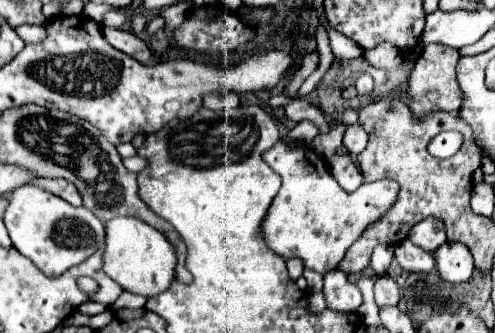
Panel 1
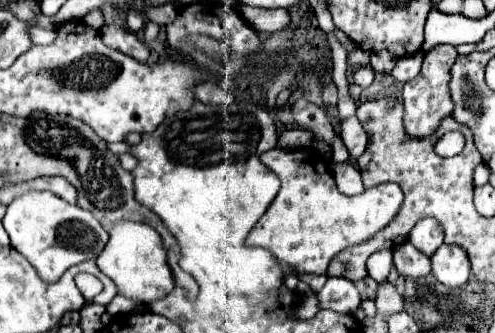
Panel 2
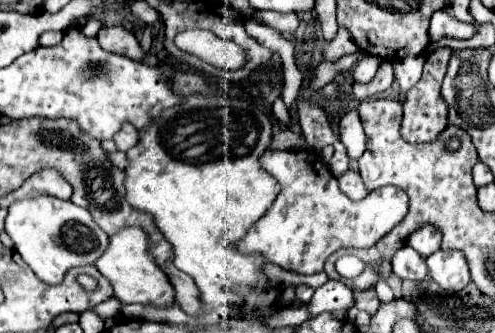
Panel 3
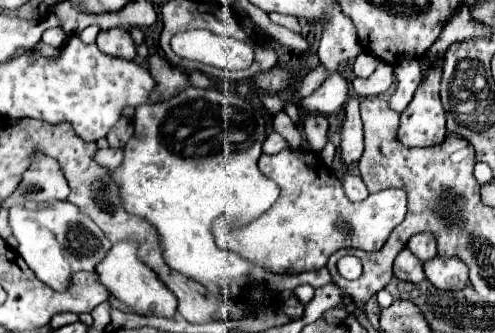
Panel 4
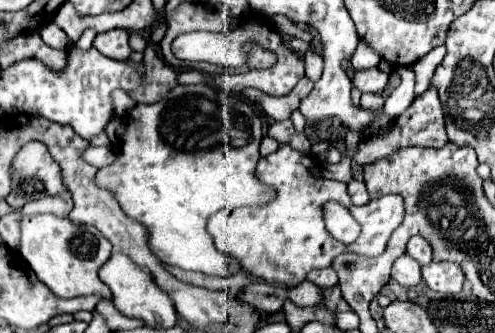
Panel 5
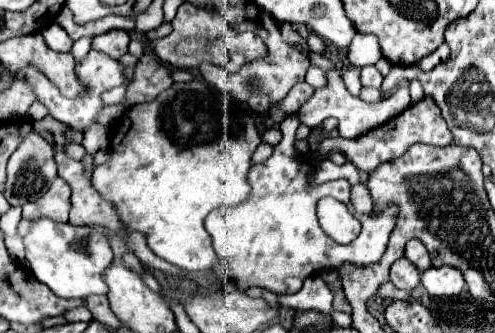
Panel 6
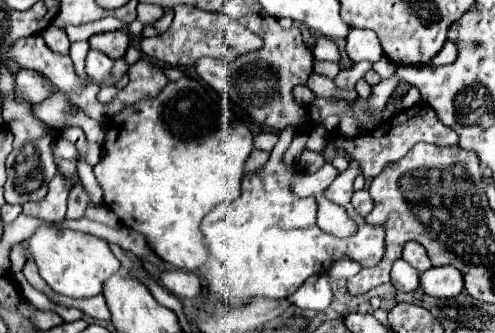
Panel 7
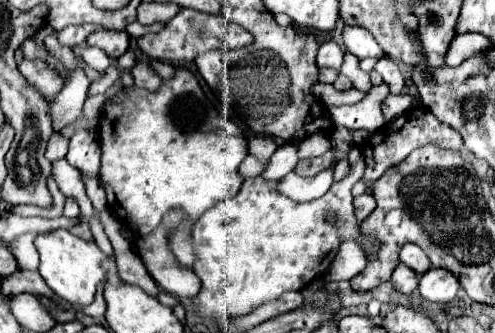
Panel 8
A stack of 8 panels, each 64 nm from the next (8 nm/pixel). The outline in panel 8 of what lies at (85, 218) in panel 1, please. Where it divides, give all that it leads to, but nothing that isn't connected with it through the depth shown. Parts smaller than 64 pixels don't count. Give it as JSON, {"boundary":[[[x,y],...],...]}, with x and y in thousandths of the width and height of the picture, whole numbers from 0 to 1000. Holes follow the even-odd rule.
{"boundary":[[[113,691],[113,697],[97,697],[89,709],[77,709],[69,733],[81,757],[77,817],[89,835],[89,847],[97,853],[97,865],[113,889],[133,901],[137,913],[178,919],[190,901],[198,847],[214,835],[214,817],[202,799],[202,787],[214,763],[194,739],[194,727],[162,721],[158,709],[141,703],[137,691]]]}

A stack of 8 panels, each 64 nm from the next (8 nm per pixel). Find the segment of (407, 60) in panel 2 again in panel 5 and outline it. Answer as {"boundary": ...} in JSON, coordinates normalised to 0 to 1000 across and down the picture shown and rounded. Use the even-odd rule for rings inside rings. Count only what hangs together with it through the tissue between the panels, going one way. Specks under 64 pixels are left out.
{"boundary":[[[824,198],[824,204],[800,204],[800,222],[808,228],[810,249],[784,288],[784,300],[772,318],[776,324],[772,342],[784,348],[788,360],[804,354],[832,312],[832,300],[836,300],[836,210],[832,210],[832,198]]]}

